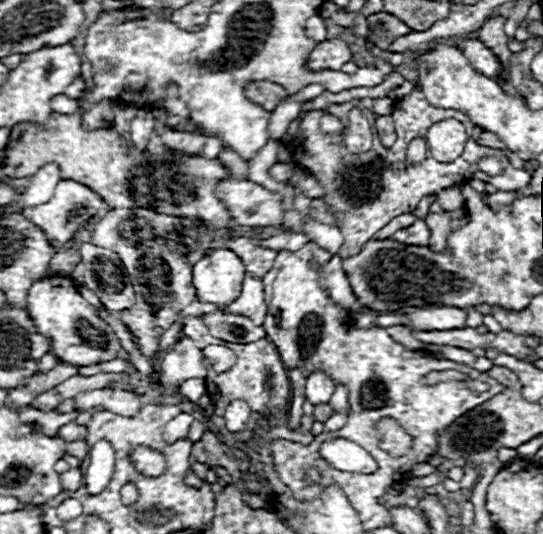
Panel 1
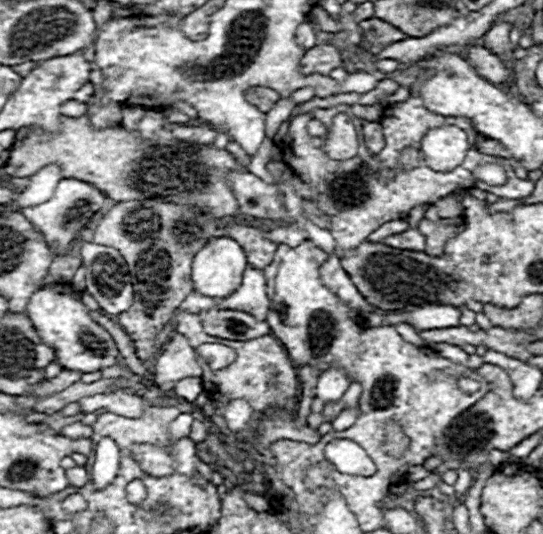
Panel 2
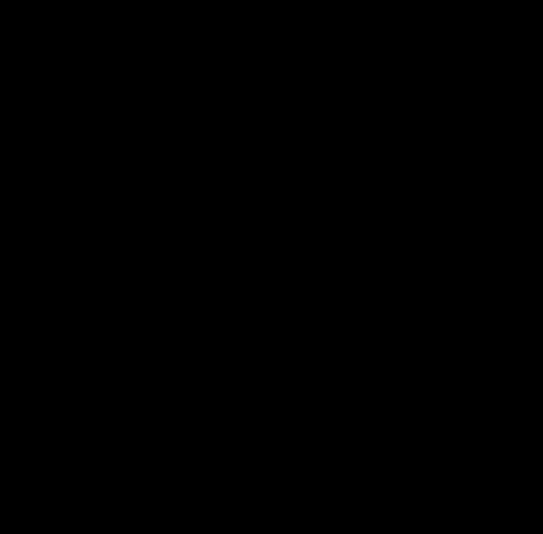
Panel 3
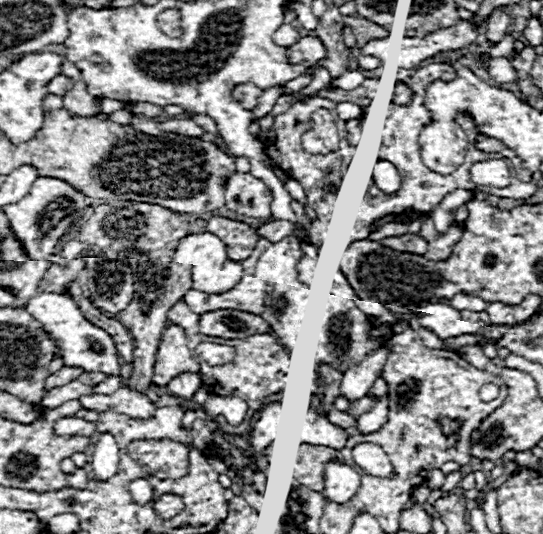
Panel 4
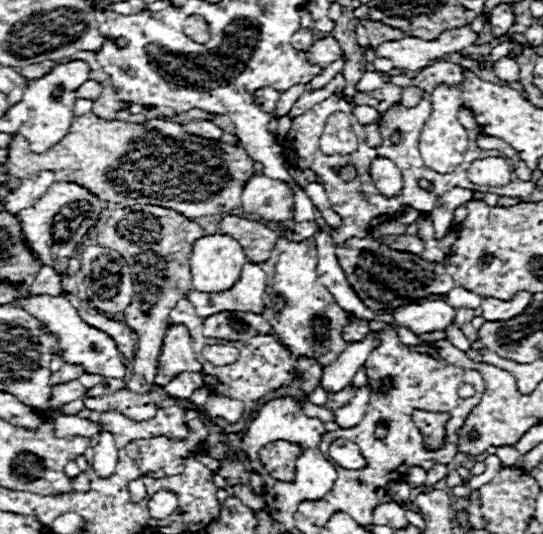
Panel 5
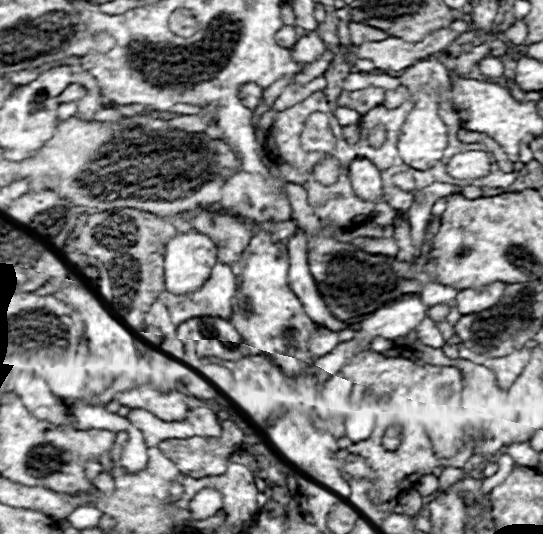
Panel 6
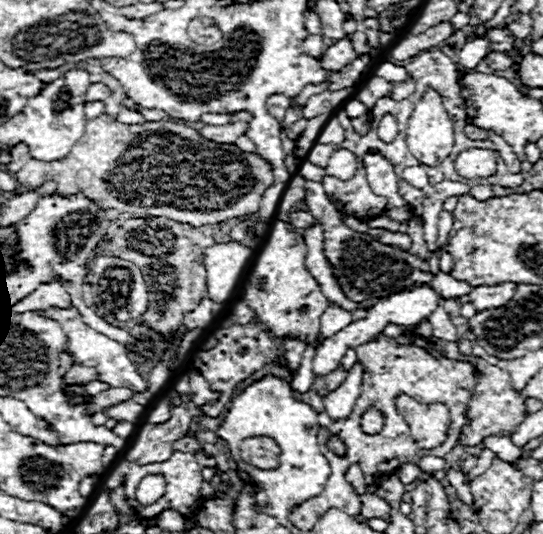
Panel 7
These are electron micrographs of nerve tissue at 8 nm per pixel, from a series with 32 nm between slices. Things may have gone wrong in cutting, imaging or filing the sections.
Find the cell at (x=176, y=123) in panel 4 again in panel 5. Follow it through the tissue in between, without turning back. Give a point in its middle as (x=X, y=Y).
(x=207, y=130)

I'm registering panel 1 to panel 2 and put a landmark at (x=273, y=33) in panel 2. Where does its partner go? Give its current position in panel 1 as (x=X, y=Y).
(x=280, y=26)

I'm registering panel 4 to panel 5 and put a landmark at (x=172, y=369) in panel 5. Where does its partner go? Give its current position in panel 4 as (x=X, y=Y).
(x=169, y=368)

